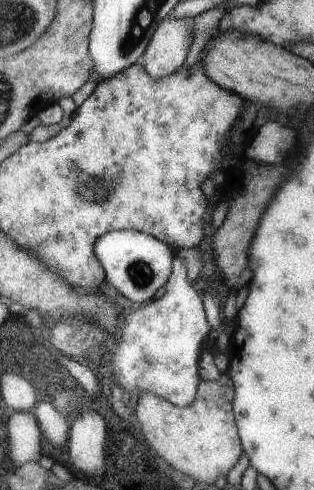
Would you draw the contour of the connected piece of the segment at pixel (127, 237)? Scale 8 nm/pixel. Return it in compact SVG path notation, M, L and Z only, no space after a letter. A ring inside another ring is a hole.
M120 229L108 231L98 238L95 242L95 255L99 258L106 272L107 281L112 284L113 288L128 300L142 304L146 300L151 300L156 294L156 290L161 286L165 286L170 280L176 252L172 250L171 246L168 246L168 243L162 242L155 236L139 230Z

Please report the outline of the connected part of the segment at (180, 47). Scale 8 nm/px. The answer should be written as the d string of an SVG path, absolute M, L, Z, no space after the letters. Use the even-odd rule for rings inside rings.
M192 17L165 18L156 29L144 56L141 58L144 70L155 79L161 79L175 73L184 66L186 54L194 37L194 19Z

